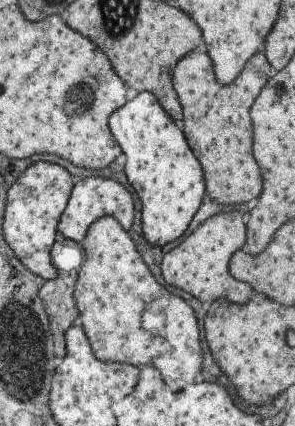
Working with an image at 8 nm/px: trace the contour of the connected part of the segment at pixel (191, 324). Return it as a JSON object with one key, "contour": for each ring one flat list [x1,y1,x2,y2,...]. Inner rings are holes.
{"contour":[[104,216,96,219,86,230,80,244,83,247,84,258,78,267,73,298,78,310,77,324,82,328,96,359,120,361,132,365,152,363,162,373,164,383,172,391,178,391,186,383,192,383,202,369,202,349,200,349,198,321,190,305,152,279,148,267,144,265,135,248,135,243,130,239,129,232,122,229,113,217]]}

